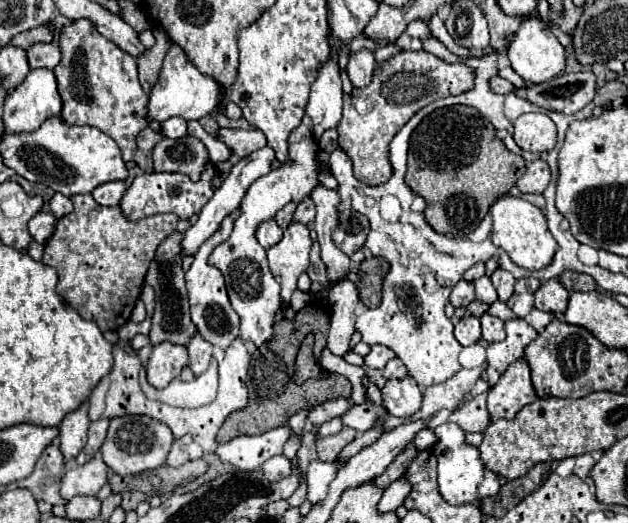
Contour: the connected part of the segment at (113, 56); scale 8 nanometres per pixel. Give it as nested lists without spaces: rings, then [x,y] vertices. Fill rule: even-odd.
[[[75,20],[59,32],[59,48],[63,52],[61,62],[53,70],[57,76],[59,92],[63,98],[61,118],[67,124],[95,126],[111,136],[121,148],[123,160],[133,160],[137,150],[137,134],[147,128],[145,100],[139,78],[137,62],[131,54],[103,38],[89,20]]]

